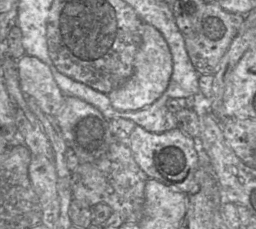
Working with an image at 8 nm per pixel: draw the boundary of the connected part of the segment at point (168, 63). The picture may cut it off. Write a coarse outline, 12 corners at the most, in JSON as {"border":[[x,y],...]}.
{"border":[[143,23],[134,73],[107,94],[119,111],[151,105],[167,89],[171,52]]}

